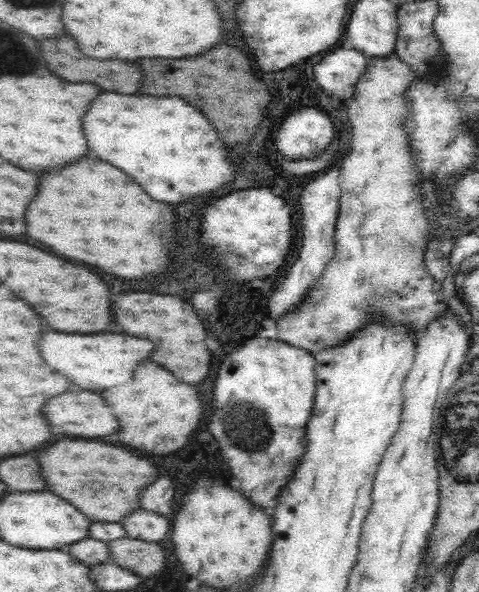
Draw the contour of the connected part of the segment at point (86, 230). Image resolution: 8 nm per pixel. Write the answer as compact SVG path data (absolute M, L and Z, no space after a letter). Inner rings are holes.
M79 158L67 166L41 172L37 180L37 192L25 208L25 234L29 238L39 240L55 254L83 260L105 272L117 274L119 278L139 278L145 274L167 272L173 254L171 246L175 244L171 242L175 238L175 218L169 206L151 200L131 178L123 176L123 172L117 172L111 164L95 158Z

